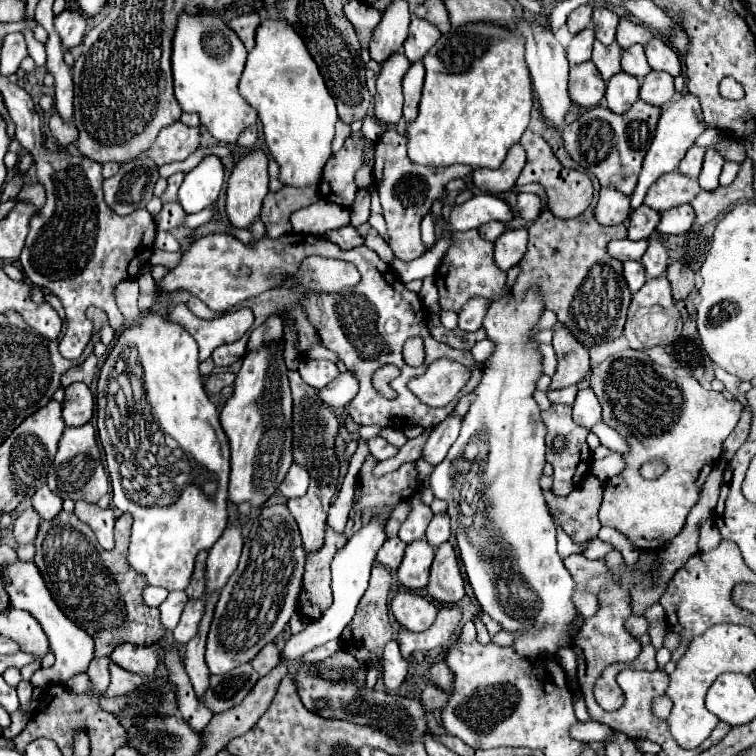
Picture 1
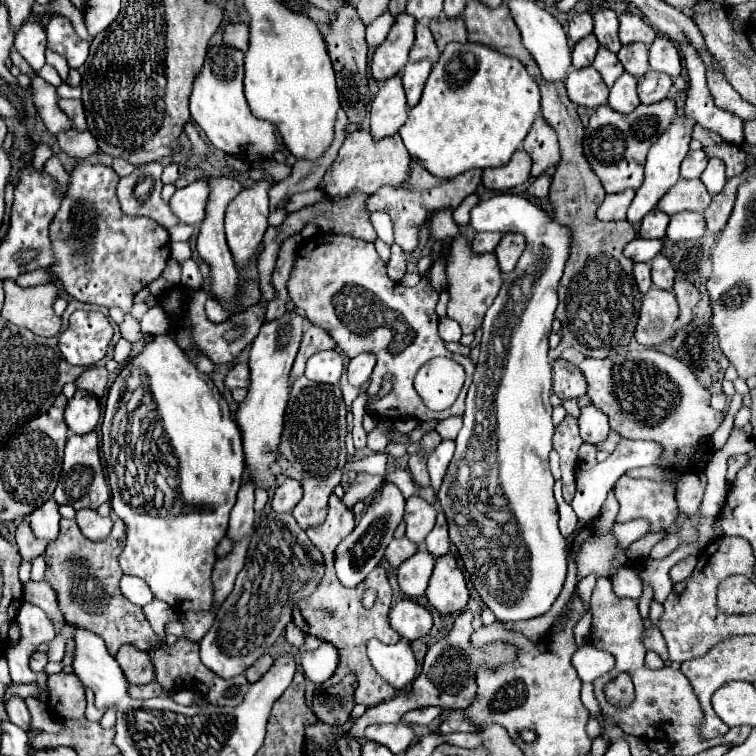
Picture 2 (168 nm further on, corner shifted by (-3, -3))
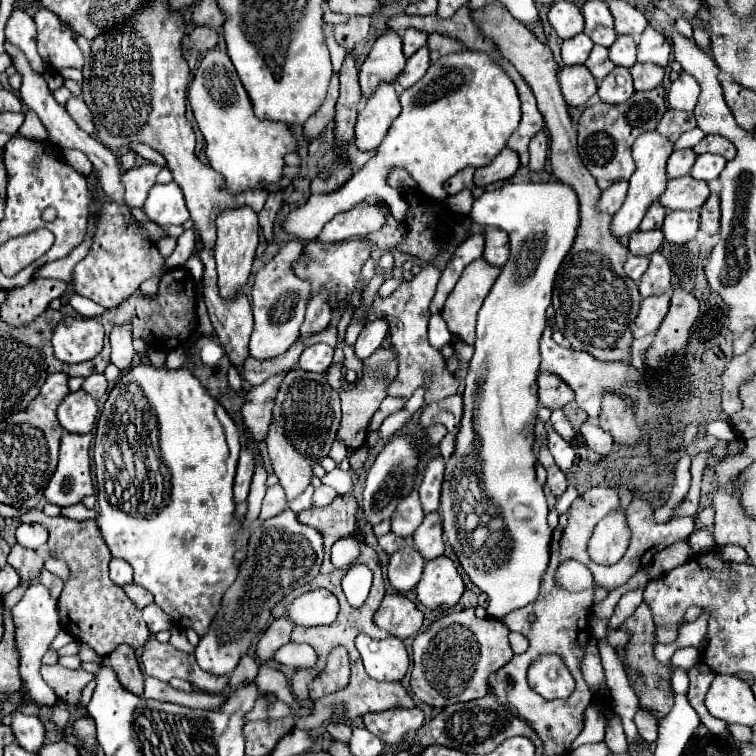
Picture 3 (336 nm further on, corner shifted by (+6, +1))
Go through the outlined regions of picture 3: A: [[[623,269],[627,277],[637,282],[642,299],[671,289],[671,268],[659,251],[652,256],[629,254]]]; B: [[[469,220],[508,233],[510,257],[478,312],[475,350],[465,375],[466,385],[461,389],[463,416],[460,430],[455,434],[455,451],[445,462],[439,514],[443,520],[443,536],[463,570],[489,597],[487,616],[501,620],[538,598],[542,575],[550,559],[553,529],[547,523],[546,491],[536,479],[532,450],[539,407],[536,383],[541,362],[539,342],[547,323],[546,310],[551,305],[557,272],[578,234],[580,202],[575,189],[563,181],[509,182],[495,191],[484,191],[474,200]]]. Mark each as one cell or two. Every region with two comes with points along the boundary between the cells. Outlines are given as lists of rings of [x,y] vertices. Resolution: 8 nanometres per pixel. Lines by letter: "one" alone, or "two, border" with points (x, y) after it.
A: two, border (650, 256), (648, 266), (637, 281)
B: one

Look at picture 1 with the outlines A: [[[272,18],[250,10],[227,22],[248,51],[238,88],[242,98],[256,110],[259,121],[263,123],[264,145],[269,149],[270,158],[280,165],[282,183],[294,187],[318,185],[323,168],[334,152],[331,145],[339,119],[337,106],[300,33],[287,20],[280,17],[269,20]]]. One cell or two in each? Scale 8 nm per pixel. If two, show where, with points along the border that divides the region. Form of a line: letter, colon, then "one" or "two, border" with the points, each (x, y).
A: two, border (262, 16), (255, 30), (254, 44), (248, 51)

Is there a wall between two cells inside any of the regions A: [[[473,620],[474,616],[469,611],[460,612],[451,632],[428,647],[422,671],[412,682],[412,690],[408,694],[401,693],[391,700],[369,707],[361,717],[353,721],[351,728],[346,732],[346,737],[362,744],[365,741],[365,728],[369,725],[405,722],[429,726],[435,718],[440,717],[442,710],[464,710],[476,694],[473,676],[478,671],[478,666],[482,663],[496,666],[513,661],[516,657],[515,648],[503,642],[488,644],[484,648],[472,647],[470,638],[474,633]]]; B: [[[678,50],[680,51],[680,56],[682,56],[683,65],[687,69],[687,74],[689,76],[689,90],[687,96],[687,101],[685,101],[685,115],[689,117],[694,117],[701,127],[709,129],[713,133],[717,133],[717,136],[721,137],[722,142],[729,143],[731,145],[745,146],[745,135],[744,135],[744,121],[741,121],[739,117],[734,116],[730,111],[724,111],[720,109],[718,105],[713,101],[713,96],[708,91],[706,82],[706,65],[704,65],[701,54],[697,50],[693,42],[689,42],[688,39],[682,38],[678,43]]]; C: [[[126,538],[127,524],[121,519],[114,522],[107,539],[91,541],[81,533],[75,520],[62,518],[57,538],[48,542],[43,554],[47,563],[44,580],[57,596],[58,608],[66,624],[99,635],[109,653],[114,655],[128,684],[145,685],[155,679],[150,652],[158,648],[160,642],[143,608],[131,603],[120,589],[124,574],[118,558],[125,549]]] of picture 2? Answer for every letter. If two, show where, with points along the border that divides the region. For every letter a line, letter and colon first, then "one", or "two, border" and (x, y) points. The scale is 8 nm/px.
A: two, border (441, 710), (436, 705), (413, 708), (401, 718), (402, 721)
B: one
C: two, border (149, 652), (125, 642), (116, 651), (114, 656)

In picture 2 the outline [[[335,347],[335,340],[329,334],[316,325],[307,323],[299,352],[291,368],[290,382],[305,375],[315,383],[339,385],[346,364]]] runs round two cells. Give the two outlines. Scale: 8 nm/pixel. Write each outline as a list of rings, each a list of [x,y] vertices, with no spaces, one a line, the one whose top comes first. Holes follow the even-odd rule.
[[[307,323],[303,332],[299,352],[291,368],[290,382],[304,375],[304,369],[306,369],[306,363],[309,357],[321,351],[333,350],[335,347],[335,340],[329,334],[321,328],[317,328],[316,325]]]
[[[335,349],[321,351],[309,357],[304,375],[315,383],[339,385],[341,375],[345,372],[345,365],[343,356]]]

